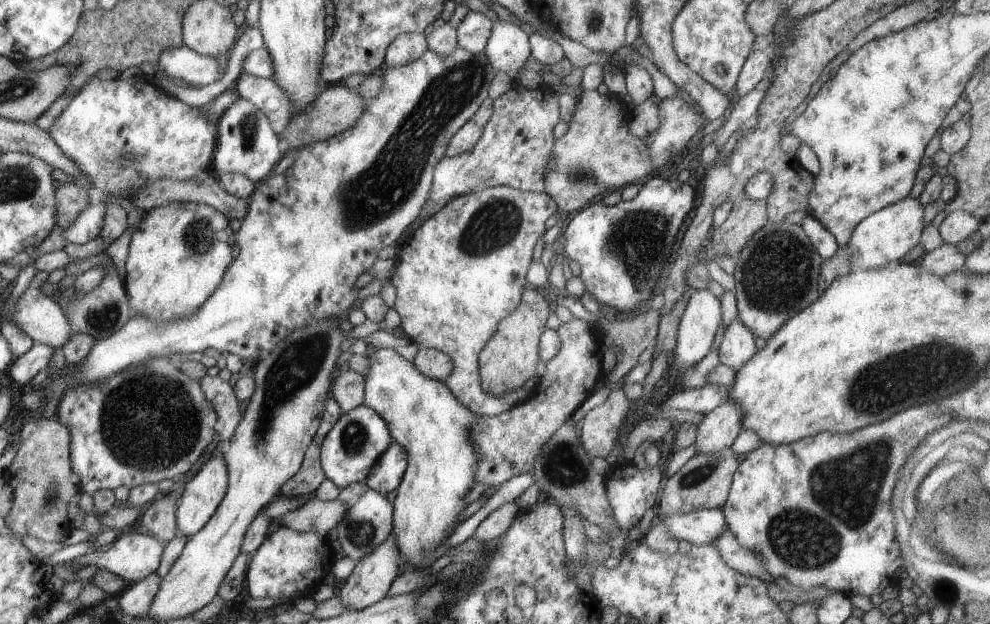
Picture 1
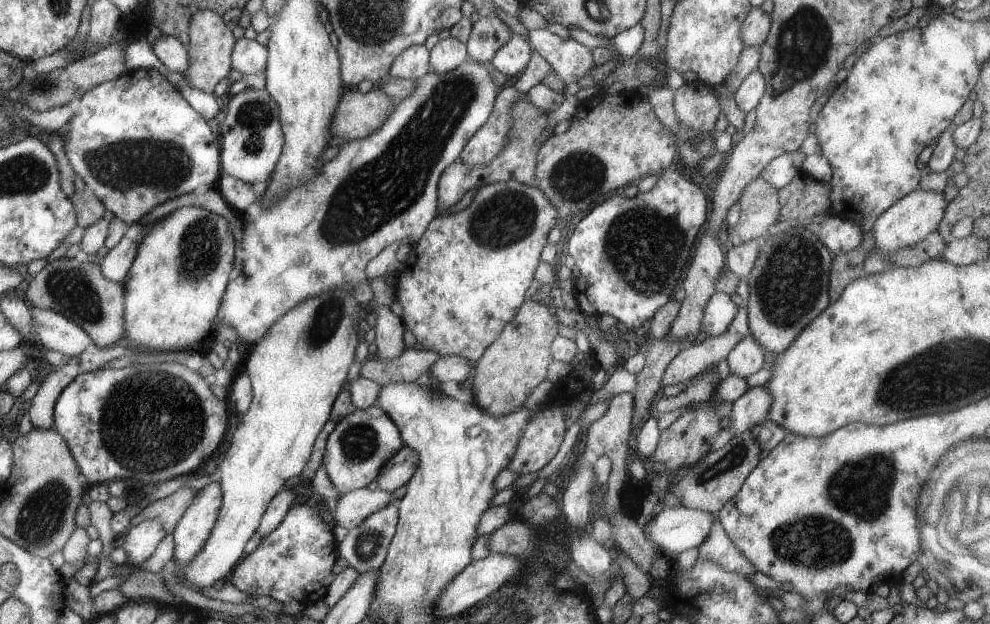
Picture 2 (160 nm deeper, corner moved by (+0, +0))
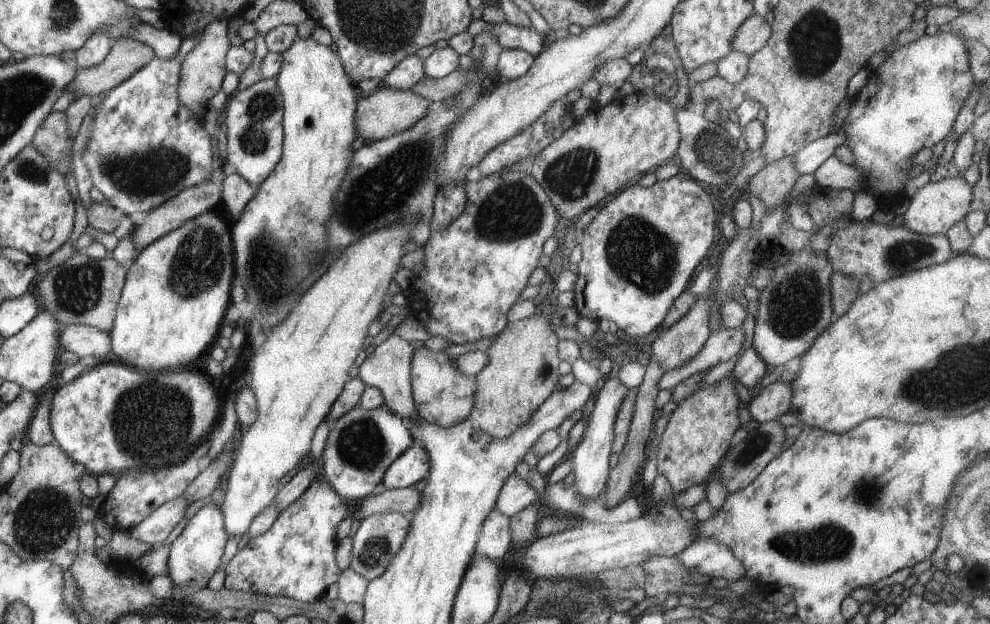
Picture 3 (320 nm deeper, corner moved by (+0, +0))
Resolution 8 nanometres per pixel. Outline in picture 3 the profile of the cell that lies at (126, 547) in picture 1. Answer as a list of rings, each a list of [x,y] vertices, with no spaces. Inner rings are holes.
[[[185,494],[170,499],[164,506],[157,508],[148,519],[144,519],[136,527],[129,531],[129,535],[137,541],[158,546],[168,538],[176,526],[186,514],[186,509],[191,502]]]

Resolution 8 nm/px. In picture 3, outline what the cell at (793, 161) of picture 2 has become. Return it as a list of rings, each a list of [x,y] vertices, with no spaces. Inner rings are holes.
[[[844,125],[839,130],[830,133],[828,136],[816,139],[804,149],[798,151],[794,156],[797,173],[814,174],[817,168],[820,168],[828,158],[830,158],[838,146],[845,144],[845,136],[843,135]]]

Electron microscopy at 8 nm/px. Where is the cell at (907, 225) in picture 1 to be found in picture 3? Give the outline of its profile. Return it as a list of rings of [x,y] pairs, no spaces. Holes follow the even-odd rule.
[[[962,174],[939,180],[930,181],[920,188],[910,201],[908,211],[902,215],[904,226],[921,235],[945,235],[958,221],[972,212],[973,186],[967,183]]]

